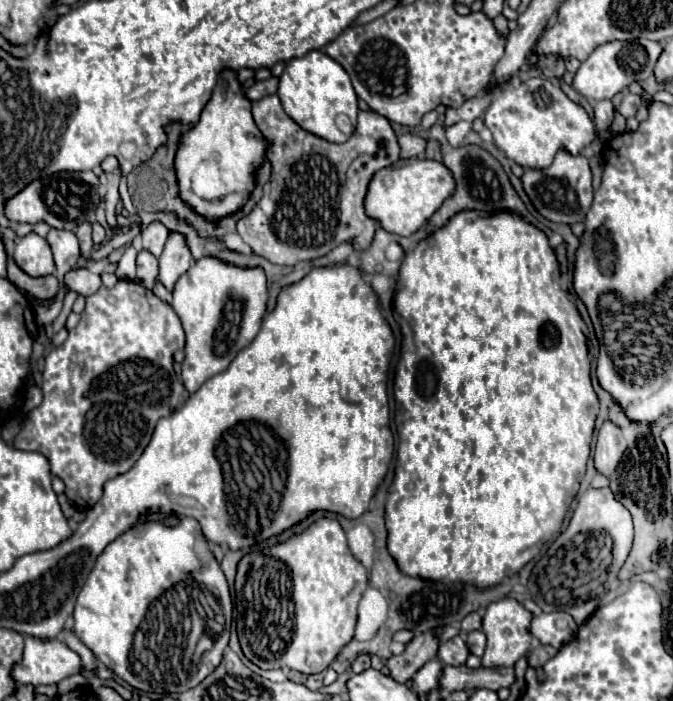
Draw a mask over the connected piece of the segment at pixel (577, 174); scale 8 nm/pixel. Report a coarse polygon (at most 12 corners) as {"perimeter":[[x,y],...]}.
{"perimeter":[[559,152],[523,180],[547,220],[585,220],[593,200],[583,154]]}

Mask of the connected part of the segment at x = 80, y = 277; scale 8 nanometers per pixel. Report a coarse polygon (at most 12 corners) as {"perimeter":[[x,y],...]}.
{"perimeter":[[73,268],[63,284],[83,296],[101,288],[101,276]]}

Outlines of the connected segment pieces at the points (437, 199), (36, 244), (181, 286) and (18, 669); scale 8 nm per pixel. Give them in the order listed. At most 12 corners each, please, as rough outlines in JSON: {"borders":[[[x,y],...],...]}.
{"borders":[[[399,160],[367,188],[365,212],[411,236],[453,194],[441,162]],[[37,234],[17,238],[13,258],[29,276],[55,274],[51,248]],[[201,258],[177,280],[195,392],[251,344],[267,306],[261,268]],[[25,638],[17,684],[59,684],[81,658],[59,640]]]}

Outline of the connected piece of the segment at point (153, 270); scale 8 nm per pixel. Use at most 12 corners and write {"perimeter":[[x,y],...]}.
{"perimeter":[[151,252],[137,254],[137,282],[153,290],[157,258]]}

